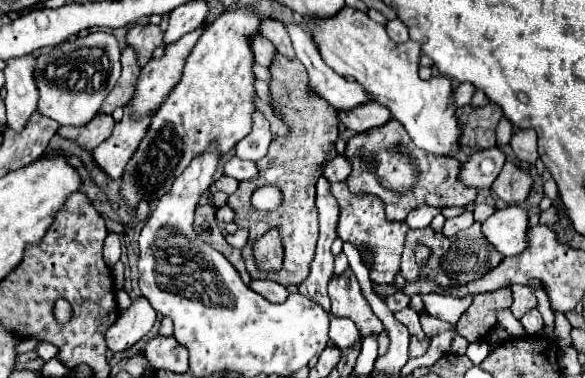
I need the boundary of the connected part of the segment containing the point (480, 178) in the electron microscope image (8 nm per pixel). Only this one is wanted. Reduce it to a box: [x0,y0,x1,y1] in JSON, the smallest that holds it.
[461,147,505,189]

